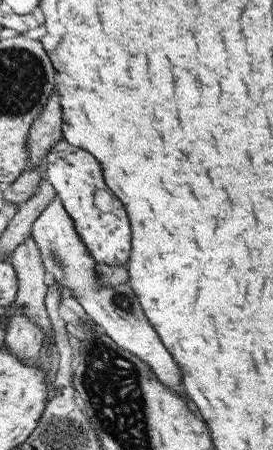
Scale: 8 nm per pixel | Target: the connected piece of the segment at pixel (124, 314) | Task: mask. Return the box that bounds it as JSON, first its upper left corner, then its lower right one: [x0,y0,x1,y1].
[31,197,188,401]

